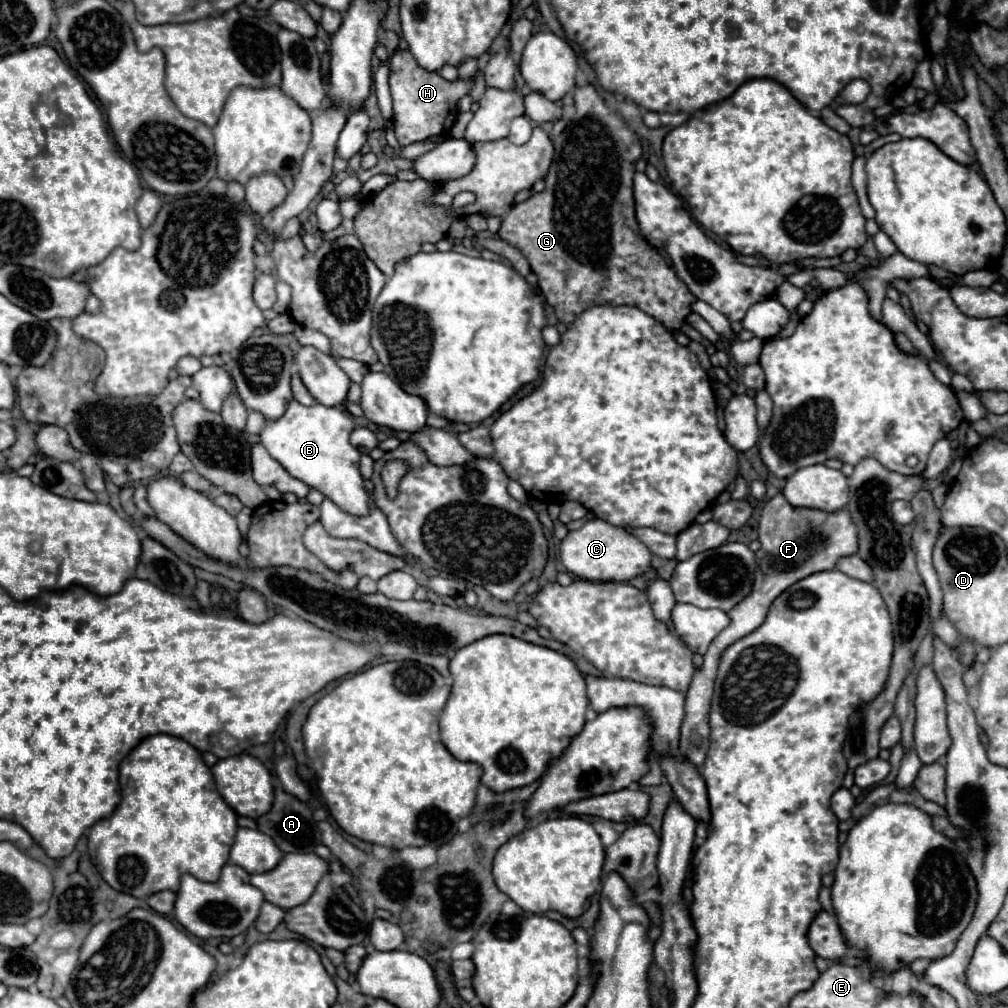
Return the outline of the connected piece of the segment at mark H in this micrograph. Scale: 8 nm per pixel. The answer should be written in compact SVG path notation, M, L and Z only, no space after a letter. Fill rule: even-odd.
M396 50L390 56L390 94L394 104L394 132L400 146L408 146L434 132L448 132L458 114L456 102L466 96L472 88L472 80L456 78L452 82L444 80L438 72L428 72L416 64L408 50Z

